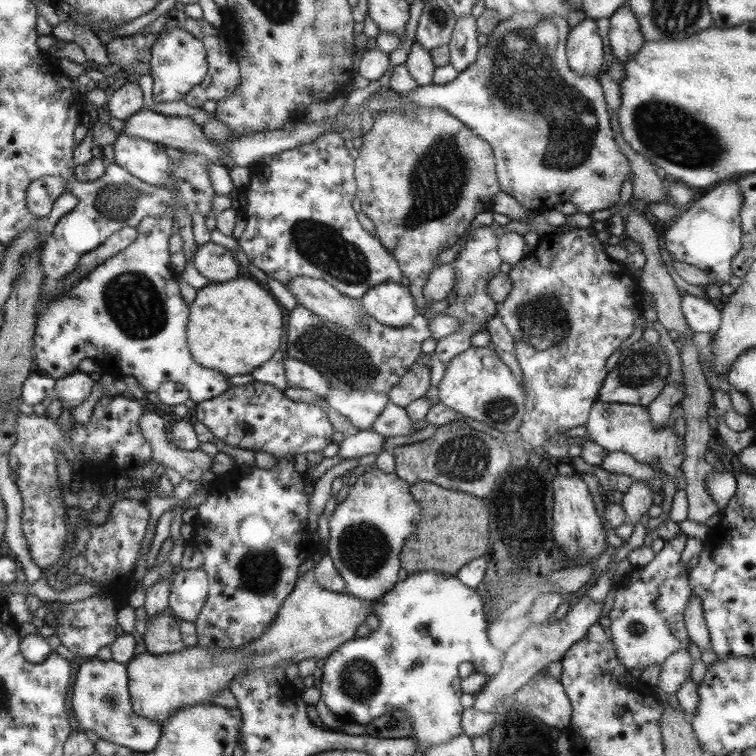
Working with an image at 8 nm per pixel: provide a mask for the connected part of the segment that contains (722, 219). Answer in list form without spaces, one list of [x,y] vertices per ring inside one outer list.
[[[737,180],[707,188],[707,194],[685,210],[679,222],[659,226],[659,235],[665,237],[665,248],[673,259],[690,264],[708,276],[709,284],[727,283],[732,275],[732,258],[740,251],[742,228],[740,197]]]

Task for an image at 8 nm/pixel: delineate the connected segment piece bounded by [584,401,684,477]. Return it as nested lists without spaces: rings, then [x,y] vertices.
[[[598,401],[589,412],[589,420],[584,425],[587,440],[607,452],[627,452],[640,463],[655,463],[668,476],[681,477],[680,469],[683,460],[683,438],[678,441],[677,435],[670,426],[655,431],[649,420],[649,412],[641,406],[629,404],[609,404]]]

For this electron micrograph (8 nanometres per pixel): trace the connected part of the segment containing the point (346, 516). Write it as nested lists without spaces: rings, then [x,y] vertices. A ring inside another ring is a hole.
[[[374,467],[357,472],[356,481],[349,486],[345,500],[337,503],[333,514],[328,518],[328,551],[325,554],[343,579],[345,593],[359,600],[376,601],[395,586],[401,546],[419,520],[419,508],[411,496],[410,484],[401,480],[394,472],[384,473]]]

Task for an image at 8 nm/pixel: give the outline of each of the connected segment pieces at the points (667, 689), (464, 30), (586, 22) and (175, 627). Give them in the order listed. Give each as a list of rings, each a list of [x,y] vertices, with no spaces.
[[[685,649],[673,653],[660,664],[655,686],[667,697],[676,694],[679,687],[686,682],[691,670],[692,659]]]
[[[467,15],[456,20],[448,46],[449,64],[458,72],[464,71],[475,60],[478,32],[476,19]]]
[[[583,19],[575,27],[570,28],[564,46],[567,66],[571,72],[577,76],[595,76],[599,74],[603,66],[603,44],[601,38],[597,36],[597,26],[591,19]]]
[[[161,612],[146,619],[142,638],[145,653],[155,656],[179,652],[185,648],[179,620],[170,613]]]

